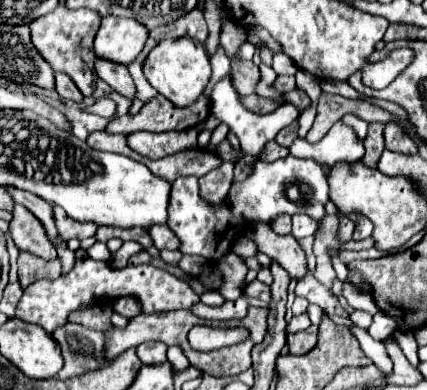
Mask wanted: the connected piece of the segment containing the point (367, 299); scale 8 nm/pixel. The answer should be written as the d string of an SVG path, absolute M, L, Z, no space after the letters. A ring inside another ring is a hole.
M349 281L343 283L341 295L347 299L347 303L349 303L353 309L361 309L361 311L367 311L367 313L371 313L371 315L375 315L375 313L381 311L381 309L377 309L377 303L373 301L373 295L363 295L363 293L359 293Z

